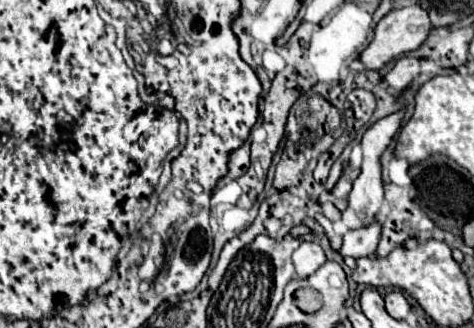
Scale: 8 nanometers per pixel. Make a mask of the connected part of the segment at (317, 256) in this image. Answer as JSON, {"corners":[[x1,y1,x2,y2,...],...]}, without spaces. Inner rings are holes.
{"corners":[[302,242,292,254,292,262,294,262,294,268,296,268,296,276,308,278,310,274,314,274,326,262,326,256,324,256,324,250,318,244]]}

